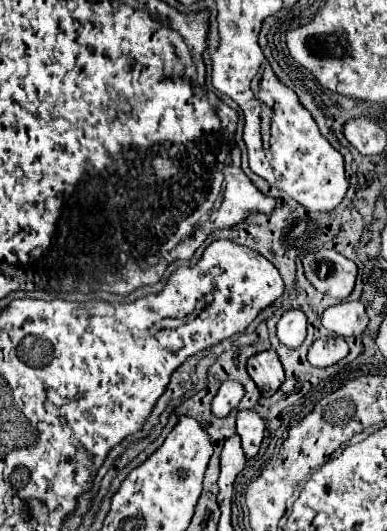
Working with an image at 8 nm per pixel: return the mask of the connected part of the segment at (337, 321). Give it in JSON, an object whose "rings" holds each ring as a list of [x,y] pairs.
{"rings":[[[342,301],[322,313],[322,325],[342,337],[360,335],[368,325],[368,315],[360,301]]]}

